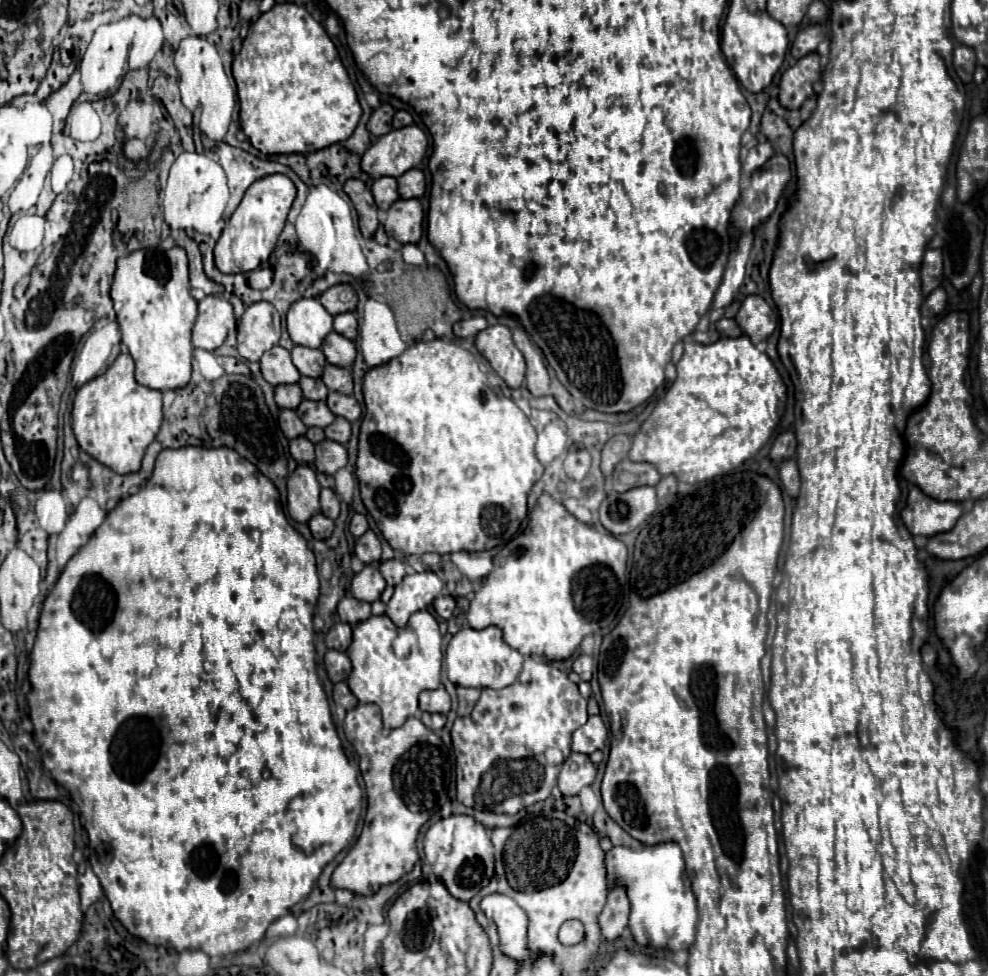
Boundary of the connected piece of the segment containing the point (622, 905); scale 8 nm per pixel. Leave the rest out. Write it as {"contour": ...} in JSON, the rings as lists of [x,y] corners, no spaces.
{"contour":[[[613,886],[607,894],[607,904],[603,908],[603,914],[599,916],[601,934],[605,936],[605,940],[615,940],[623,934],[625,926],[629,924],[629,912],[631,904],[625,886]]]}

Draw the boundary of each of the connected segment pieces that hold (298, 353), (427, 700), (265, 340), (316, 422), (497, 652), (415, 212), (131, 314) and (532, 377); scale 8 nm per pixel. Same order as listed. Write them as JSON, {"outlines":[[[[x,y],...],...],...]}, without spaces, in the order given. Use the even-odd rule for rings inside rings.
{"outlines":[[[[295,346],[291,350],[291,360],[303,376],[311,376],[311,378],[319,378],[323,372],[323,366],[325,366],[323,352],[305,348],[305,346]]],[[[439,686],[435,690],[423,690],[419,694],[419,710],[447,714],[449,708],[451,708],[451,698],[443,686]]],[[[255,302],[251,304],[239,326],[237,326],[237,350],[239,354],[249,362],[259,362],[265,350],[273,348],[275,342],[279,342],[281,326],[277,318],[277,334],[275,334],[275,308],[269,302]]],[[[303,400],[297,408],[299,412],[299,418],[303,420],[305,426],[319,426],[319,428],[325,428],[329,426],[335,416],[331,414],[331,410],[327,408],[325,402],[313,402],[313,400]]],[[[463,626],[449,642],[445,652],[447,676],[457,686],[471,688],[505,688],[515,682],[521,672],[523,654],[507,646],[501,638],[501,630],[497,626],[487,626],[483,630],[473,630],[471,626]]],[[[395,200],[387,210],[383,228],[401,244],[417,244],[423,232],[423,208],[419,200]]],[[[183,248],[139,250],[119,260],[111,298],[117,312],[121,342],[135,360],[135,380],[159,392],[179,390],[191,378],[191,328],[197,318],[197,300],[189,294],[187,256]]],[[[513,328],[513,340],[517,344],[517,348],[523,352],[525,362],[527,362],[527,388],[533,396],[547,396],[549,394],[549,374],[547,374],[547,366],[541,358],[541,352],[537,346],[533,346],[533,342],[527,338],[523,328]]]]}

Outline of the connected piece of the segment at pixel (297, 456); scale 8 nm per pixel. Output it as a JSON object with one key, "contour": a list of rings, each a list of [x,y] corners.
{"contour":[[[299,436],[299,438],[291,440],[289,442],[289,452],[291,452],[293,460],[297,460],[301,464],[313,464],[313,460],[315,460],[313,444],[305,436]]]}

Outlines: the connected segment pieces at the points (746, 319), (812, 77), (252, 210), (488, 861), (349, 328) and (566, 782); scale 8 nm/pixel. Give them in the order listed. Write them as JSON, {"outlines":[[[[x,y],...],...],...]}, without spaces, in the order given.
{"outlines":[[[[747,296],[735,320],[739,328],[751,338],[753,344],[767,340],[777,326],[775,312],[769,308],[769,304],[761,296]]],[[[811,52],[797,60],[795,66],[781,74],[779,82],[779,102],[783,108],[799,108],[809,96],[813,96],[813,84],[821,78],[819,54]]],[[[271,174],[263,180],[255,180],[251,188],[247,188],[239,208],[231,214],[225,224],[221,238],[215,244],[215,264],[223,274],[239,274],[251,272],[261,262],[269,258],[275,248],[275,242],[285,226],[287,212],[295,200],[295,186],[283,174]]],[[[453,814],[431,824],[423,836],[423,852],[435,876],[445,884],[449,894],[459,900],[471,900],[493,876],[493,844],[489,840],[489,830],[473,816]]],[[[345,312],[345,314],[337,314],[335,322],[333,322],[333,330],[339,332],[341,336],[355,340],[357,336],[357,318],[353,312]]],[[[573,752],[561,768],[559,774],[559,790],[563,796],[575,796],[583,786],[589,786],[595,780],[597,768],[589,760],[587,754]]]]}

